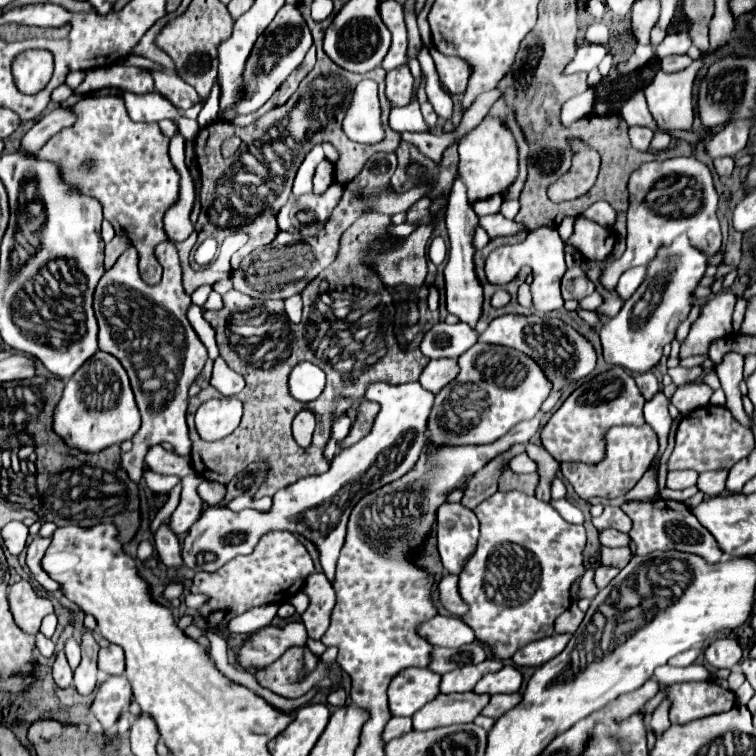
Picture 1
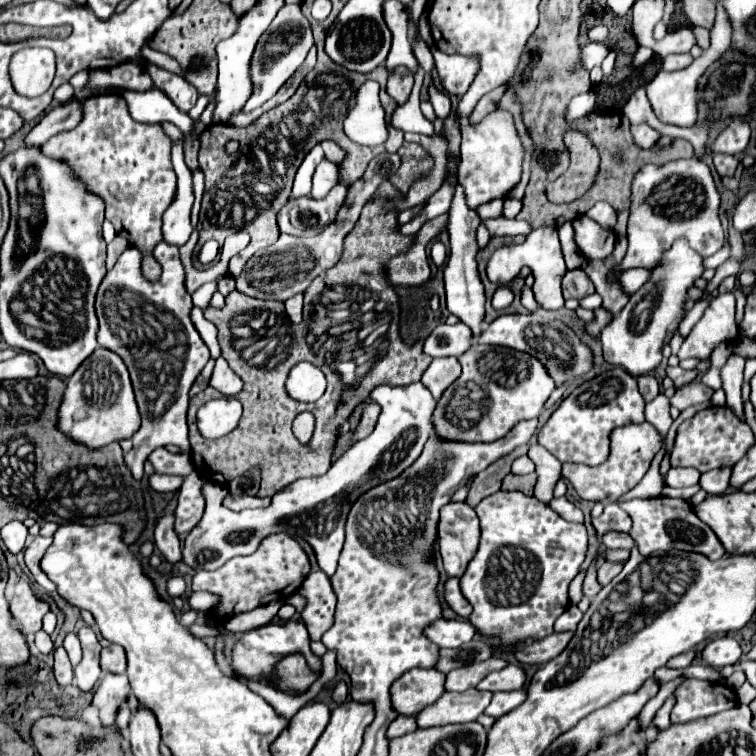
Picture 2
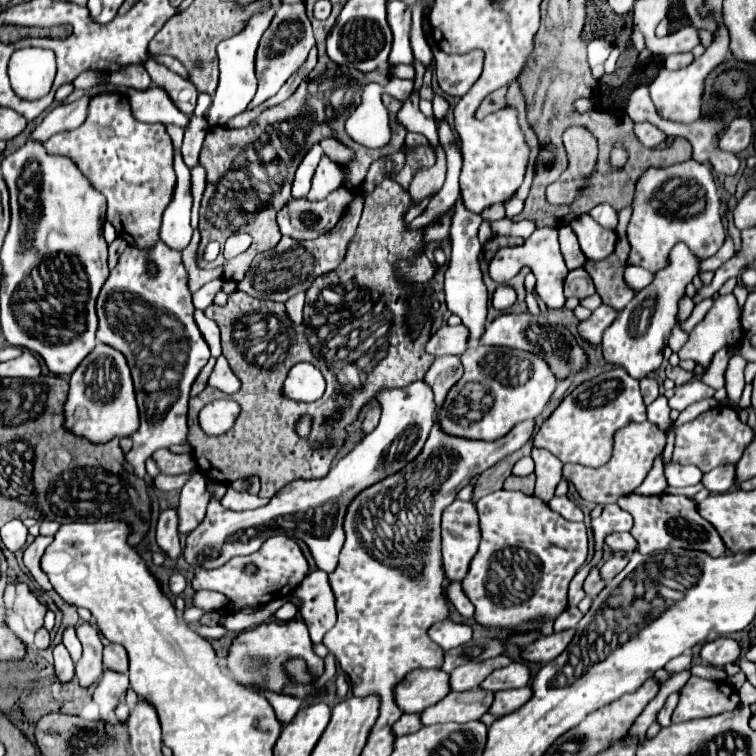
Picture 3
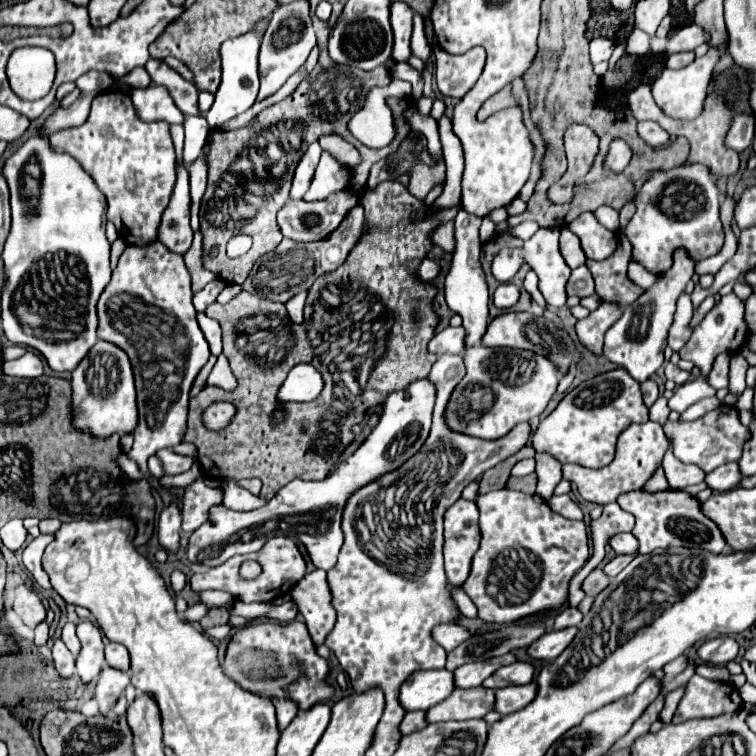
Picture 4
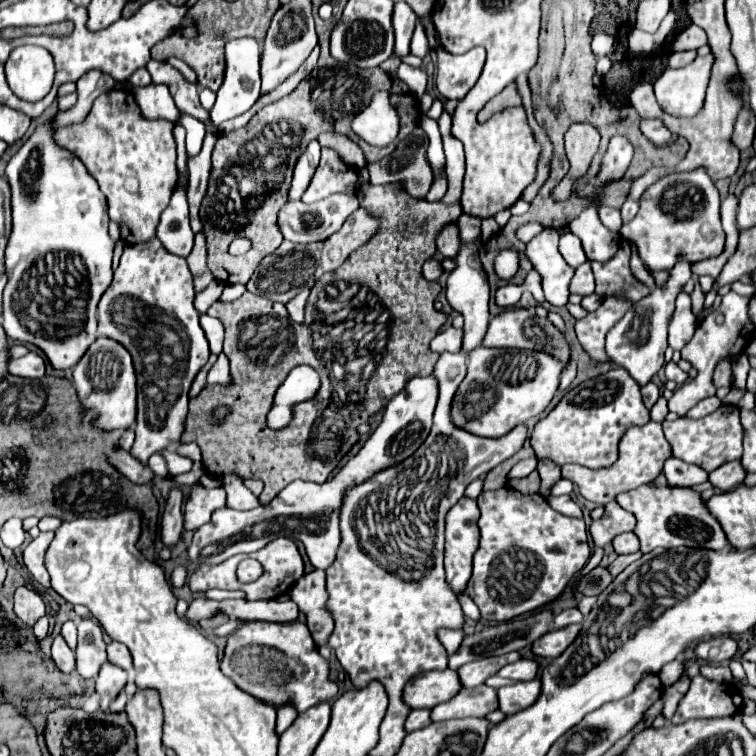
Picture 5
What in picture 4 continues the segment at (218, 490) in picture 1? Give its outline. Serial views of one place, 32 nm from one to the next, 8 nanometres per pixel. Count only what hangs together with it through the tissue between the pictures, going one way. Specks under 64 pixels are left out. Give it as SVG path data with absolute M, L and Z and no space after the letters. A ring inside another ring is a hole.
M426 378L412 382L406 390L390 392L384 398L378 426L368 434L358 450L336 464L324 480L292 480L266 506L250 512L234 512L224 506L212 506L206 524L196 528L188 540L188 562L210 568L220 566L236 554L258 552L272 536L292 536L308 548L316 568L326 572L332 570L344 542L340 524L348 498L372 480L398 470L404 460L410 460L422 448L432 426L432 410L434 388Z

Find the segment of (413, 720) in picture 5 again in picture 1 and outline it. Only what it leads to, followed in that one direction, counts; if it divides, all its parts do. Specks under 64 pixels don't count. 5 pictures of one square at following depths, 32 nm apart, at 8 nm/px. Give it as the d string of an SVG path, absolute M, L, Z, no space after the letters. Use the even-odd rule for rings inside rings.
M392 718L392 720L386 724L384 732L382 732L382 740L388 742L388 740L392 740L392 738L404 736L404 734L410 732L410 730L412 730L410 718Z

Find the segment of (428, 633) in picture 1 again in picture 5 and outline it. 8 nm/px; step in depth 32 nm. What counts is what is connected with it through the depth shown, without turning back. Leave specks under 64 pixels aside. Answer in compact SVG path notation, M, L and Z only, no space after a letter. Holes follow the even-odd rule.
M452 628L438 630L438 640L446 648L446 652L454 652L460 646L460 642L462 642L464 636L466 636L464 630L452 630Z

